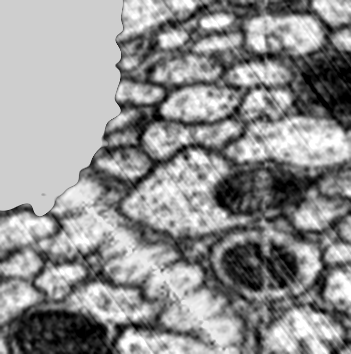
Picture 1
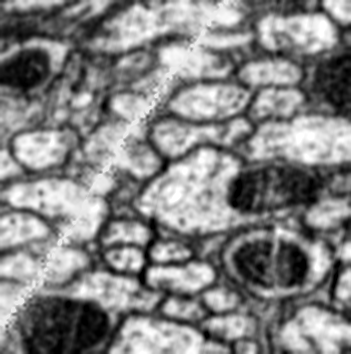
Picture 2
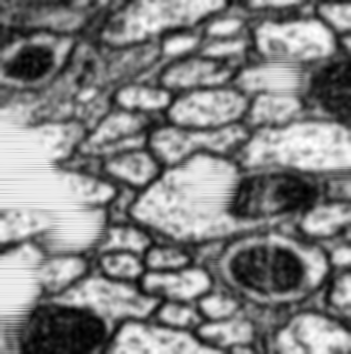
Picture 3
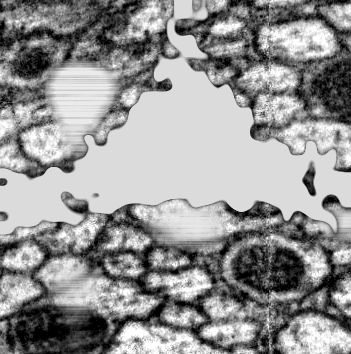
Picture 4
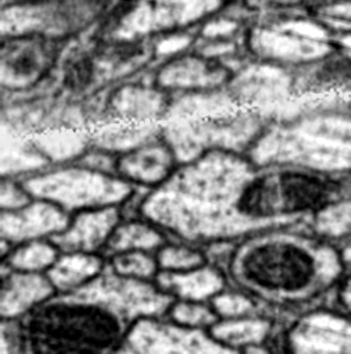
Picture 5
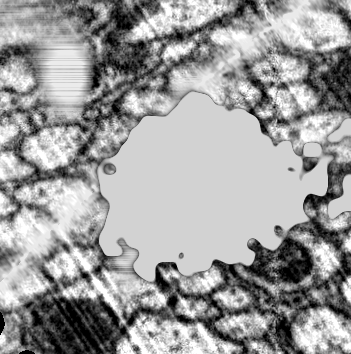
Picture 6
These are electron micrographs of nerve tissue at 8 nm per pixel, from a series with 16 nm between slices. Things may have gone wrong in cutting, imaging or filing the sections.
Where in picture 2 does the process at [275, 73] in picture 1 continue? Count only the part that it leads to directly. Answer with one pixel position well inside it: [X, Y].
[266, 70]

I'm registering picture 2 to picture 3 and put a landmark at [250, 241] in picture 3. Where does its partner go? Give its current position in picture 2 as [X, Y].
[255, 234]

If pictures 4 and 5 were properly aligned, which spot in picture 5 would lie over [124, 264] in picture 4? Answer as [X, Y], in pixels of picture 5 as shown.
[133, 263]

